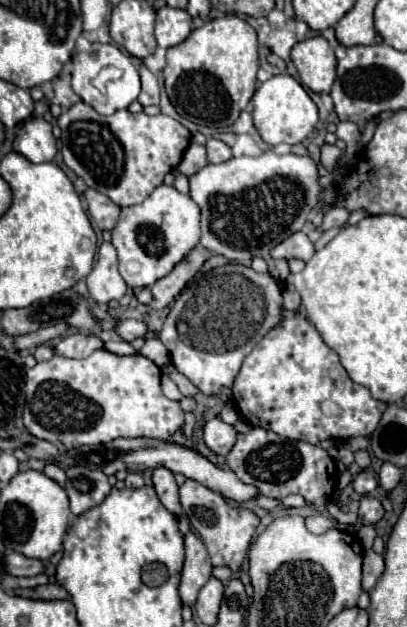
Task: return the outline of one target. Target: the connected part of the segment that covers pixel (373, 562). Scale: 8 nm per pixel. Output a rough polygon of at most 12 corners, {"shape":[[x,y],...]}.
{"shape":[[373,549],[363,559],[363,591],[371,591],[385,569]]}

